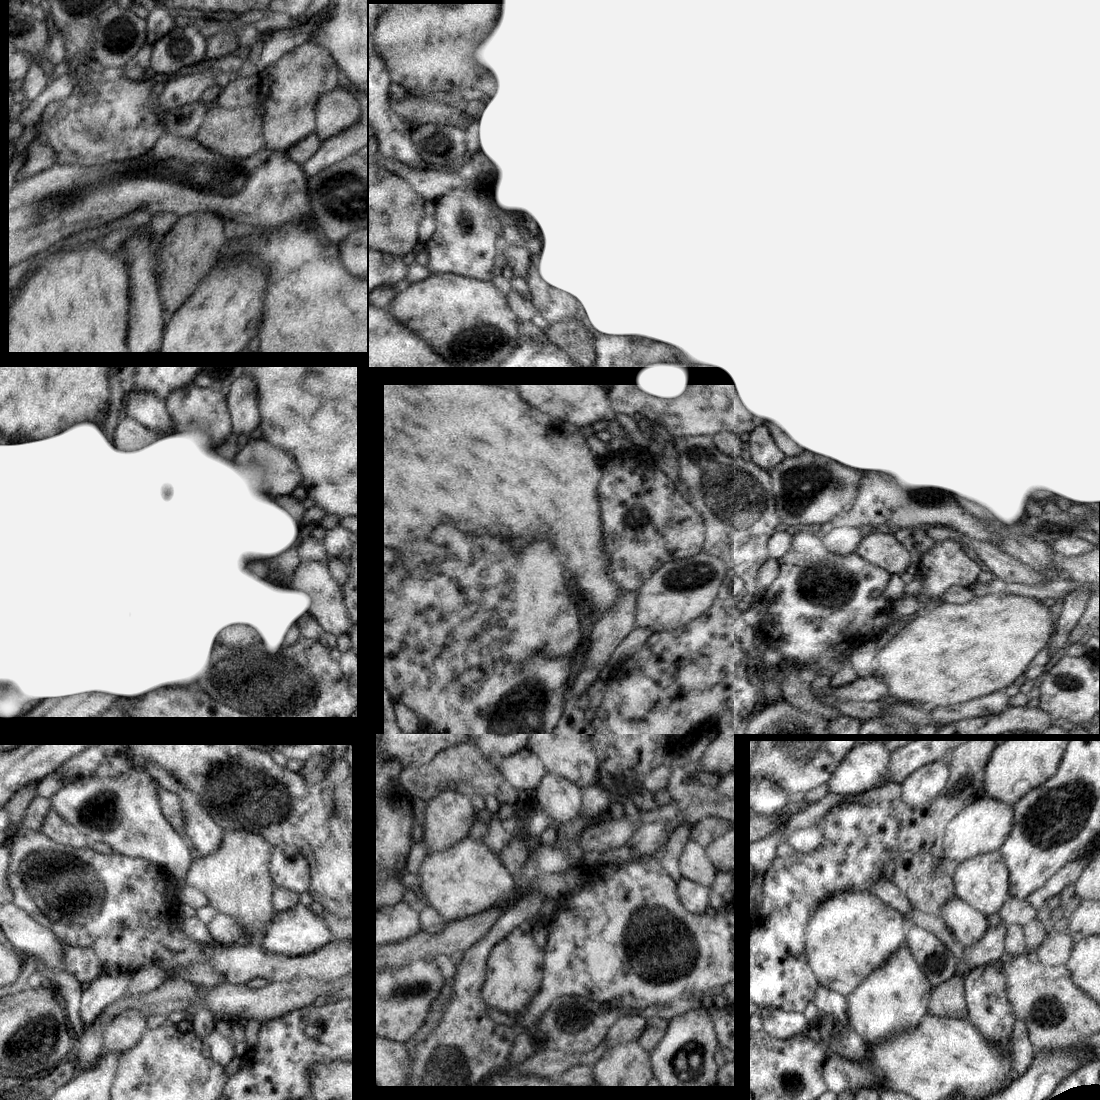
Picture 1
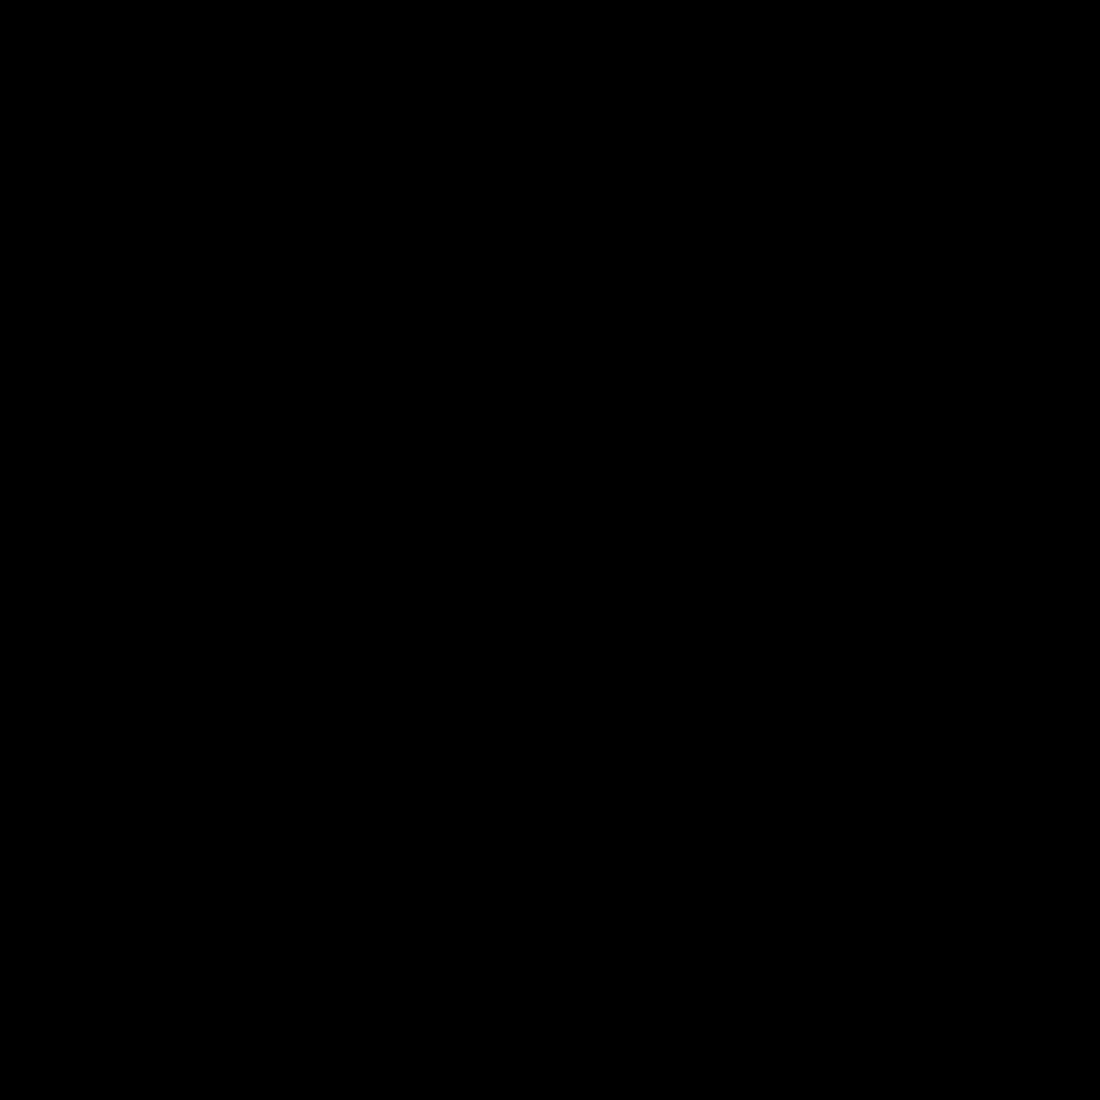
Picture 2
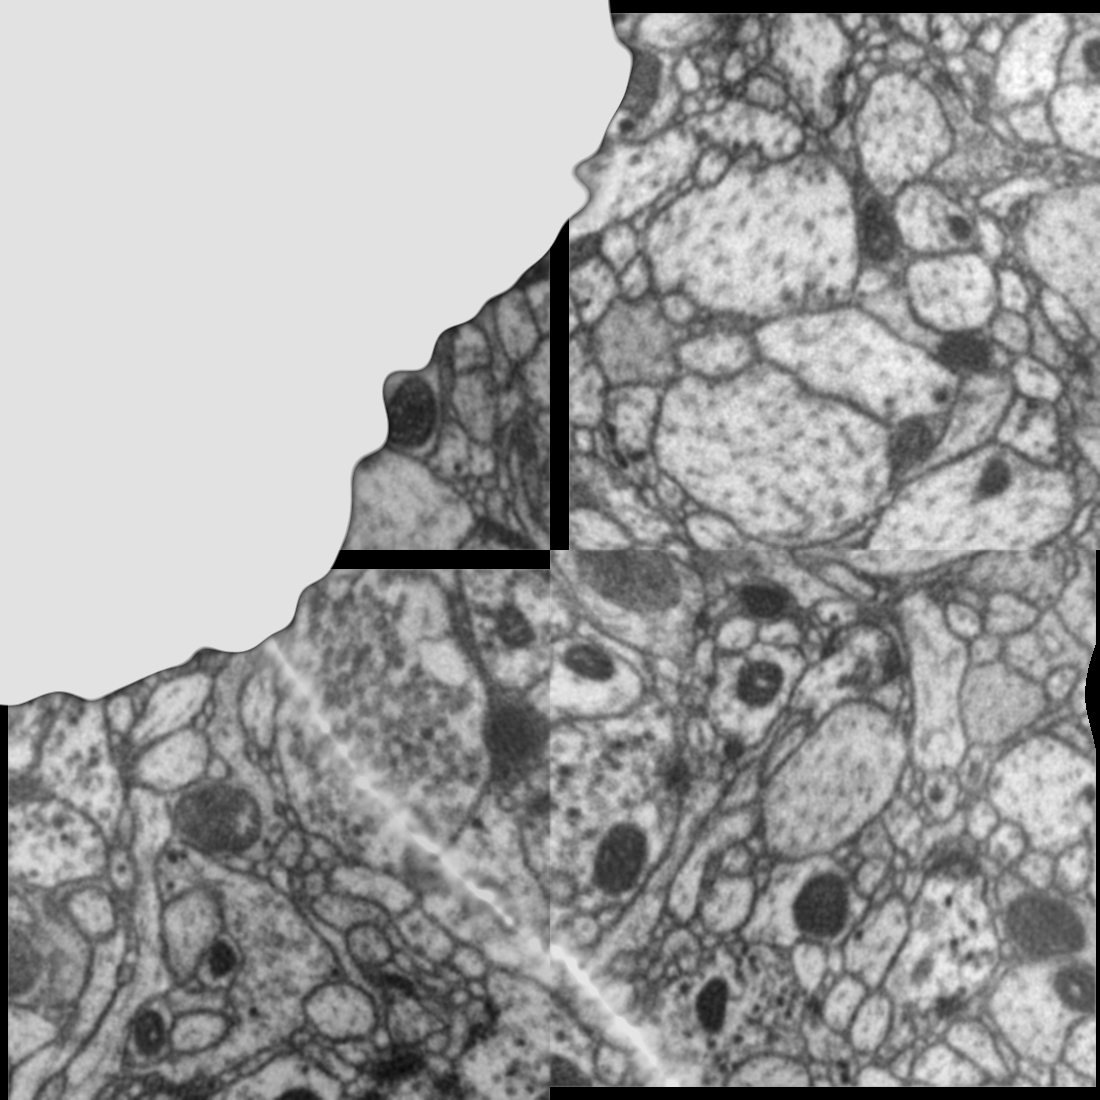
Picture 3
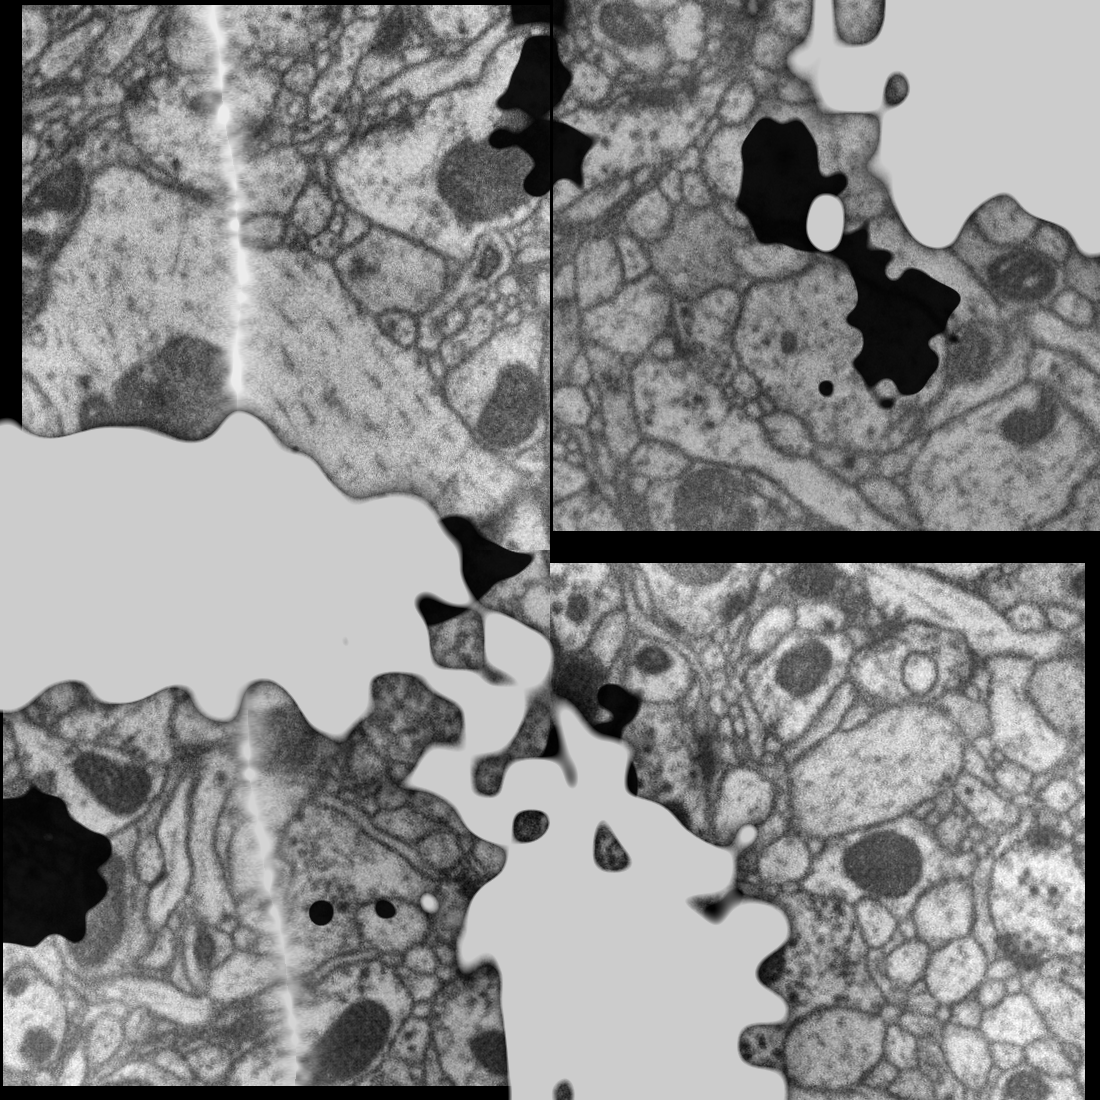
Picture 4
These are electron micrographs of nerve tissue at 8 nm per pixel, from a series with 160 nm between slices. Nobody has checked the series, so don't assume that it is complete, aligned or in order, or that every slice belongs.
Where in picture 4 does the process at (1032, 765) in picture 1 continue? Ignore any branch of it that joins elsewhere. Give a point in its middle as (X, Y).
(945, 913)

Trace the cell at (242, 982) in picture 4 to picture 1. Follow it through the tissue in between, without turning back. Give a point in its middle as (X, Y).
(299, 932)

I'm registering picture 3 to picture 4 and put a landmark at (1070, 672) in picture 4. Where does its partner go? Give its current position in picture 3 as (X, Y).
(993, 675)

